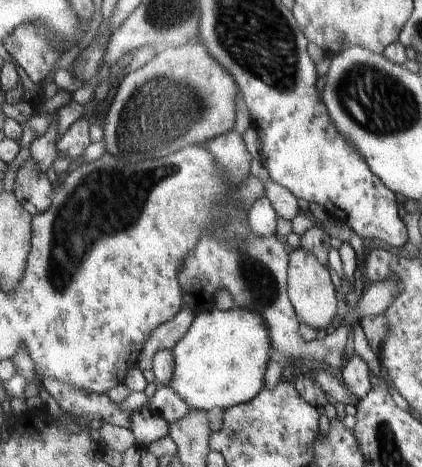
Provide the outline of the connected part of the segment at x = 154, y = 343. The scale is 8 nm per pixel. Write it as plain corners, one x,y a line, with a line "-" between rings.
181,308
172,320
158,326
152,332
148,342
144,344
144,350
140,352
138,357
137,368
141,371
150,370
156,352
160,352
160,350
173,352
174,346
188,334
188,330
190,330
195,318
196,314
192,310

